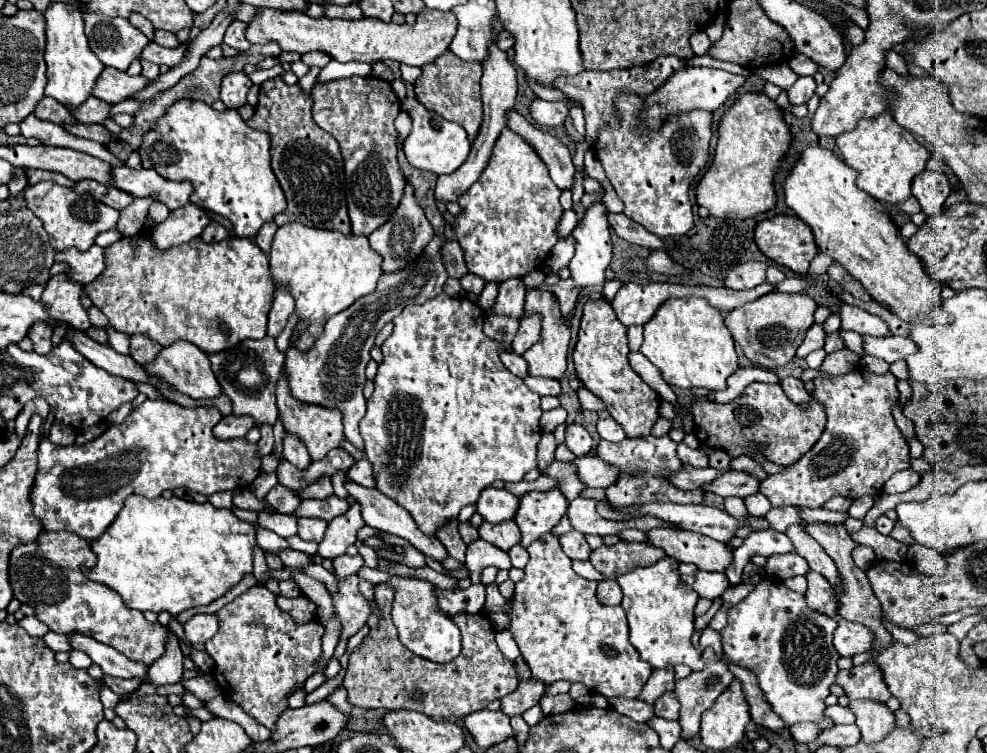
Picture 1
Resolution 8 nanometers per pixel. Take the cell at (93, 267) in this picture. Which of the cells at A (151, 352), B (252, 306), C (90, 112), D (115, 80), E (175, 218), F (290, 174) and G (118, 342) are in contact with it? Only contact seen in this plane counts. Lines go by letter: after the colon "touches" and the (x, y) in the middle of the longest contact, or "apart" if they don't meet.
A: apart
B: touches (101, 271)
C: apart
D: apart
E: apart
F: apart
G: apart

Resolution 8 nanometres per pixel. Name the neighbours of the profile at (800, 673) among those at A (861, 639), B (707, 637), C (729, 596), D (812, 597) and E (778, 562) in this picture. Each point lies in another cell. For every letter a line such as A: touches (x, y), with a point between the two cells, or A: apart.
A: touches (832, 640)
B: touches (721, 644)
C: touches (743, 598)
D: touches (816, 610)
E: touches (774, 578)

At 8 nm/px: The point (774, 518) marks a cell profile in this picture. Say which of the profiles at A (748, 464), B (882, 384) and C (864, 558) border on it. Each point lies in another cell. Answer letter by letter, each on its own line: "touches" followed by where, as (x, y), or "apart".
A: apart
B: touches (786, 506)
C: apart

